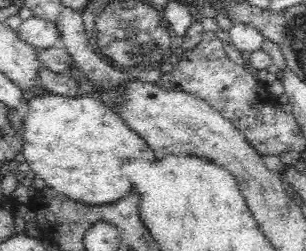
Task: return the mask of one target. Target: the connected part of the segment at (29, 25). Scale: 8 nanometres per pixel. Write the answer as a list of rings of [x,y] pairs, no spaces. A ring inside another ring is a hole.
[[[36,16],[22,21],[16,33],[22,41],[32,45],[38,51],[52,48],[54,43],[61,39],[54,22],[41,20]]]

